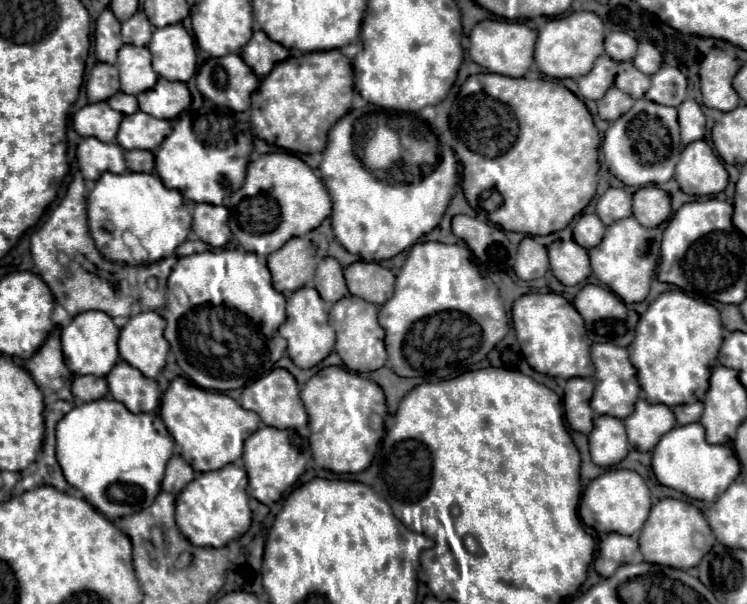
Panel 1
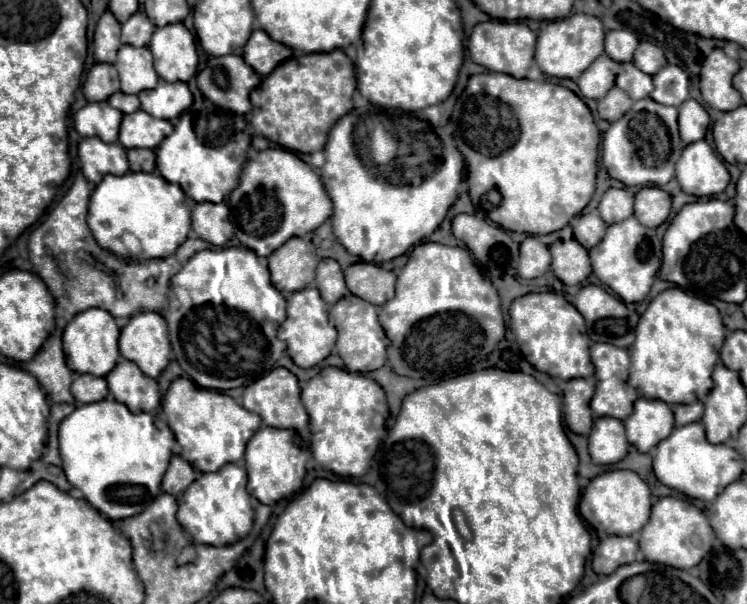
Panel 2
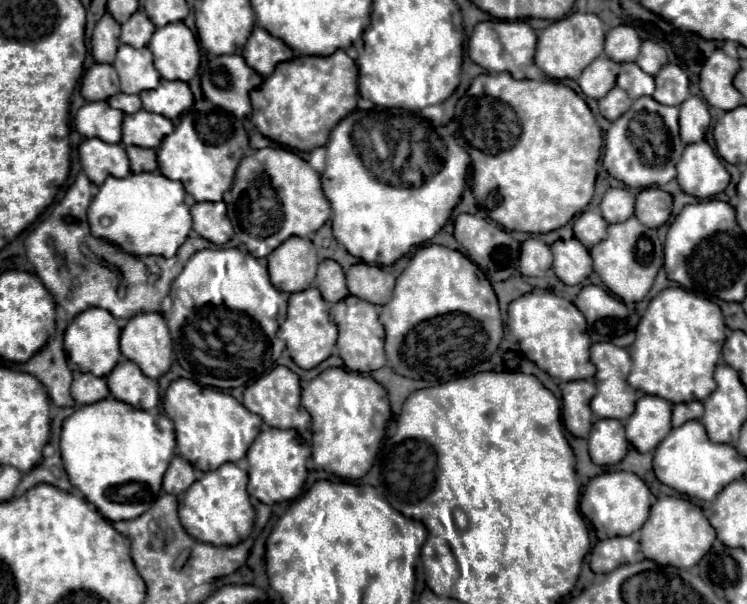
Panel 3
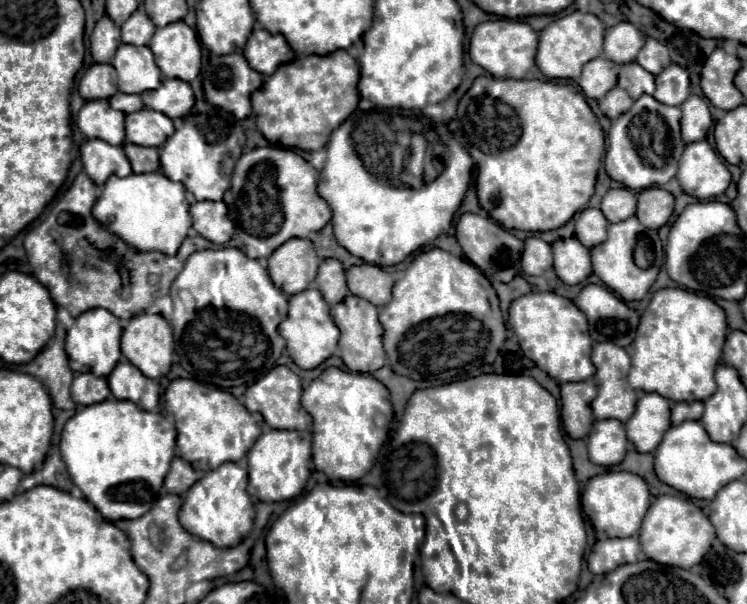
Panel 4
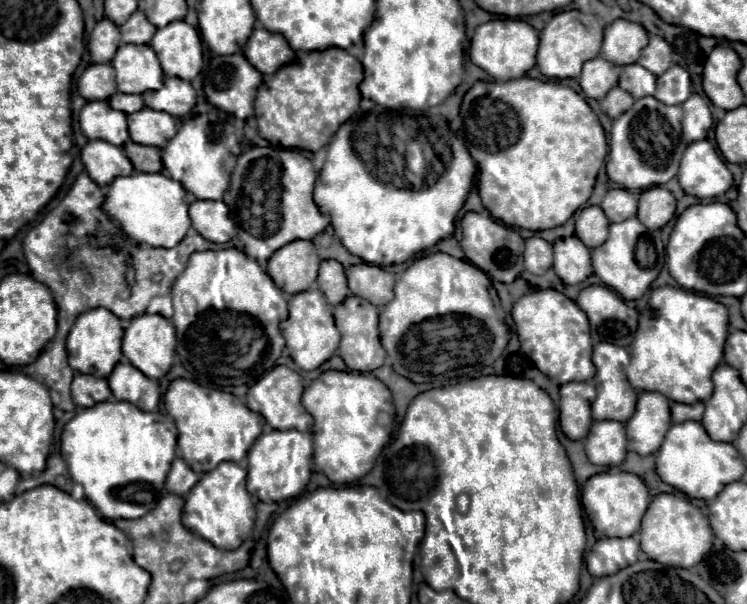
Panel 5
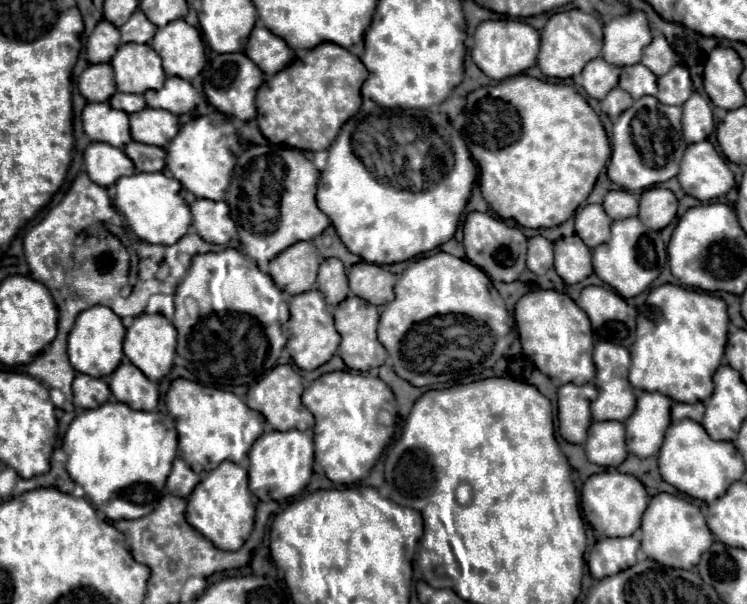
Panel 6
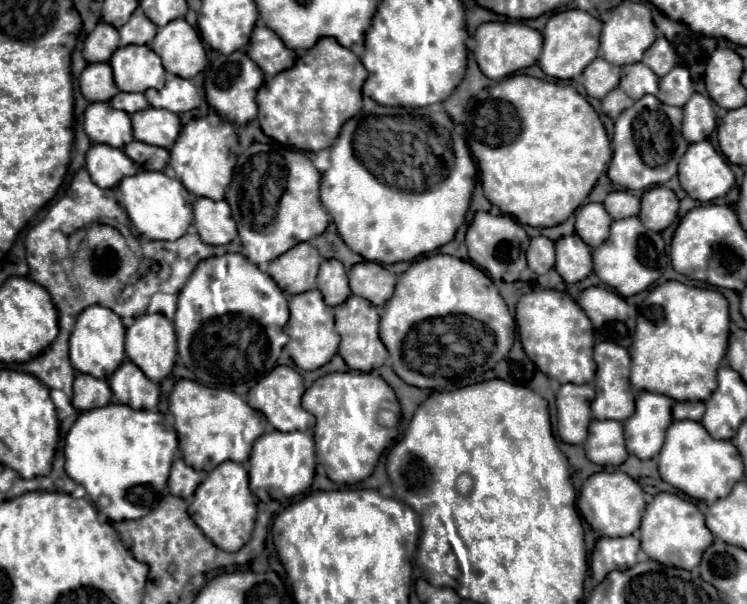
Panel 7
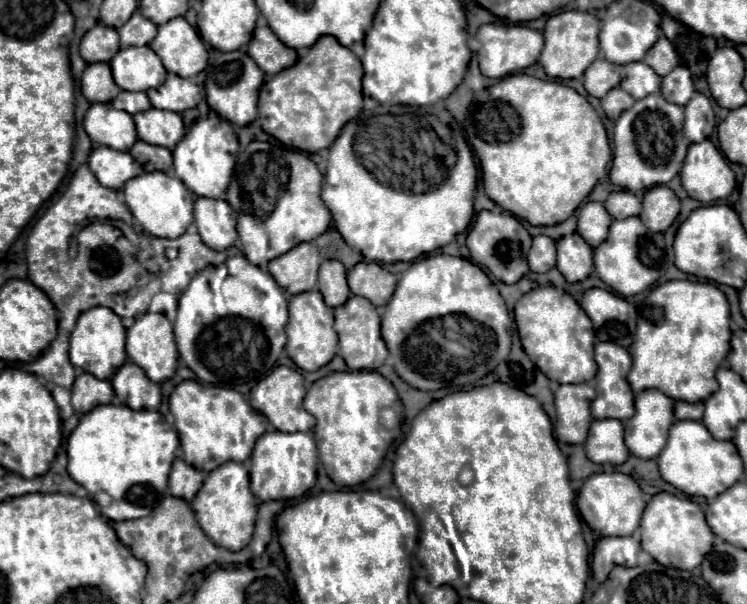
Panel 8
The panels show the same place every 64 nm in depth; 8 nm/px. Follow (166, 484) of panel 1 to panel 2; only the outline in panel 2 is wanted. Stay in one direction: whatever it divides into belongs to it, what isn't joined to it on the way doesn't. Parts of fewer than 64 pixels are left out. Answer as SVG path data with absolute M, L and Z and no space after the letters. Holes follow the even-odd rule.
M172 456L170 466L168 466L168 472L164 474L164 480L162 480L162 490L168 492L168 494L172 494L172 496L178 496L178 494L182 494L199 475L200 473L196 472L184 458Z

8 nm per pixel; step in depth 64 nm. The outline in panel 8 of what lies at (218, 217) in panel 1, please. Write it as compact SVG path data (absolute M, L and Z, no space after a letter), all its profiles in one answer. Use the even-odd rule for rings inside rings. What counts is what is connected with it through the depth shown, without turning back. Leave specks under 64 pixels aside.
M198 198L194 202L194 222L204 244L214 250L224 250L238 238L236 216L226 200Z

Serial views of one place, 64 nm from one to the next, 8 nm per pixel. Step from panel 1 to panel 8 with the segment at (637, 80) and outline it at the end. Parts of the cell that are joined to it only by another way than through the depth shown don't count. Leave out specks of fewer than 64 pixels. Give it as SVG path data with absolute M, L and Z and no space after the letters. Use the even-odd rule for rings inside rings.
M636 62L624 66L624 80L620 82L620 88L624 88L632 98L640 100L648 94L658 94L660 82L662 78L656 76L656 72L652 72L648 64Z

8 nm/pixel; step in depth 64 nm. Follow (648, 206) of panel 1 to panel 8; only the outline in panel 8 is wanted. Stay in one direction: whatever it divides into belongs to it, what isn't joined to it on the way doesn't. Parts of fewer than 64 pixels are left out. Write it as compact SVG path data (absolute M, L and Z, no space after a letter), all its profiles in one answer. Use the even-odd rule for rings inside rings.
M656 186L650 188L644 194L644 208L640 214L640 220L644 220L644 226L652 232L664 232L678 216L680 212L680 200L668 186Z

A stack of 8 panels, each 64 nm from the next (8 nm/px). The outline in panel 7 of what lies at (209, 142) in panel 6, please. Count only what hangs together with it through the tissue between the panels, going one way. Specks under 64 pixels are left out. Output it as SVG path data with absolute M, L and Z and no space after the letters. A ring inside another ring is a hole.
M194 118L190 120L176 144L170 150L170 166L176 172L176 178L188 188L188 192L212 200L224 200L224 192L232 180L232 172L236 166L236 154L230 150L228 144L228 128L222 124L212 124L208 118Z

